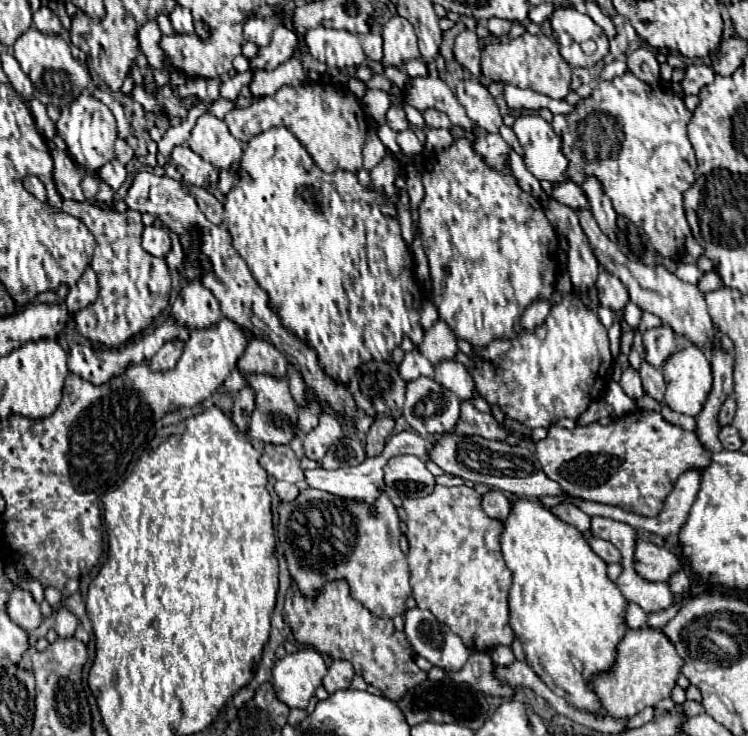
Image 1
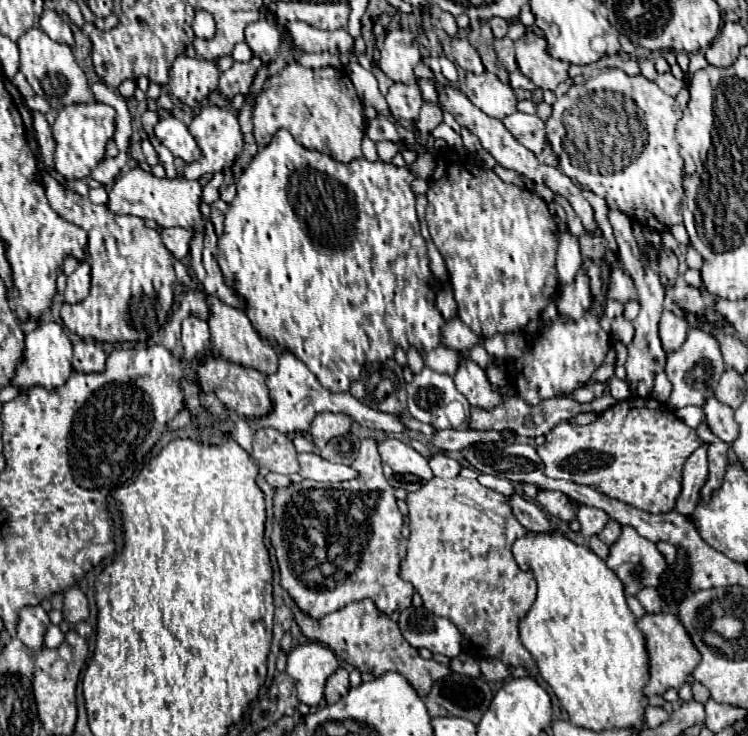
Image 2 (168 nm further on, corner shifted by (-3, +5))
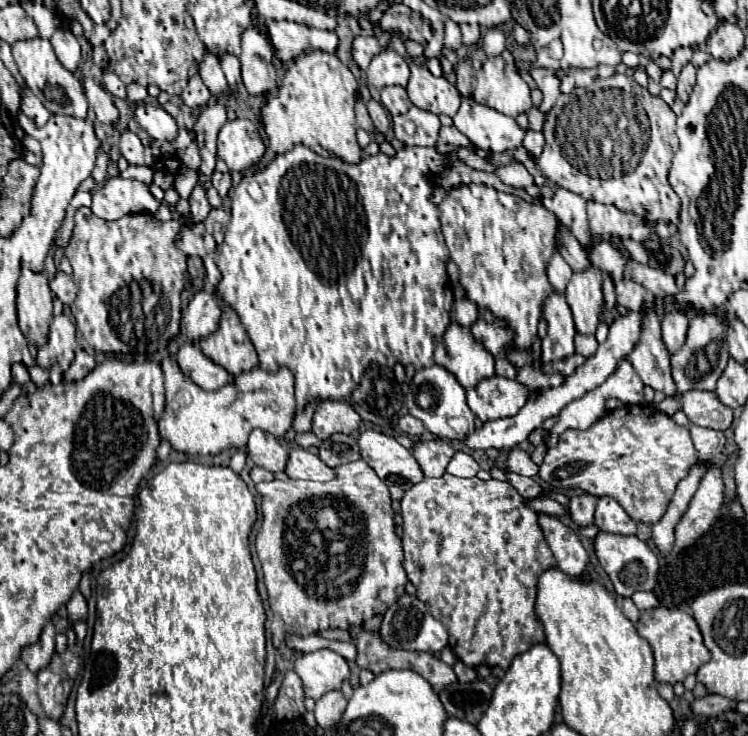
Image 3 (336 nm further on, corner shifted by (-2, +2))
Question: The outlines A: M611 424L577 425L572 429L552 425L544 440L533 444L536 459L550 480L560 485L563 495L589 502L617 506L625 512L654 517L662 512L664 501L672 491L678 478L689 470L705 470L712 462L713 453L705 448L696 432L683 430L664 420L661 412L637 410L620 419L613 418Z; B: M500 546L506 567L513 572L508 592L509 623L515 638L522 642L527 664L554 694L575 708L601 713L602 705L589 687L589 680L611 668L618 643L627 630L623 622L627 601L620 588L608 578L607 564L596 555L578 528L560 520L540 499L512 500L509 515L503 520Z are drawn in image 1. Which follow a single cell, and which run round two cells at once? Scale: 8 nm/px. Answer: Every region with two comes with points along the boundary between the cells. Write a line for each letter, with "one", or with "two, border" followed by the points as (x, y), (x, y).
A: one
B: one

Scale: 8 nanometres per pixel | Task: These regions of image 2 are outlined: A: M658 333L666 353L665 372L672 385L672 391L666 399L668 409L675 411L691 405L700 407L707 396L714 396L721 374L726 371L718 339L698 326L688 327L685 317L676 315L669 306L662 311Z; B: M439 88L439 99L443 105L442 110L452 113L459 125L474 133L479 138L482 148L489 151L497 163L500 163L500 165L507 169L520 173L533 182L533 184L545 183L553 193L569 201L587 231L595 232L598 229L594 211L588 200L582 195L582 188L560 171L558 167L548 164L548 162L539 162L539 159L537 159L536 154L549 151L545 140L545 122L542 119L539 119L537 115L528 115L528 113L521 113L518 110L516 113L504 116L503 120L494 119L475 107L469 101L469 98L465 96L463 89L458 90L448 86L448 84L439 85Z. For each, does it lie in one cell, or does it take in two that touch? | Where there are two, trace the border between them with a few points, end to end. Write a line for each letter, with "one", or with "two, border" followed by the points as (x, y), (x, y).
A: two, border (687, 326), (686, 337), (682, 344), (676, 350), (666, 354)
B: two, border (502, 120), (504, 128), (519, 143), (536, 153)

